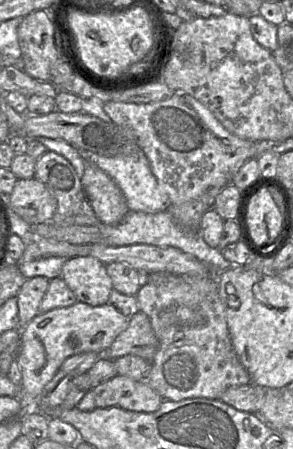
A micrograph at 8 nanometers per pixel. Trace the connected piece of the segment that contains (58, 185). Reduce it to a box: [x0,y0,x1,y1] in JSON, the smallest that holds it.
[34,151,99,226]

